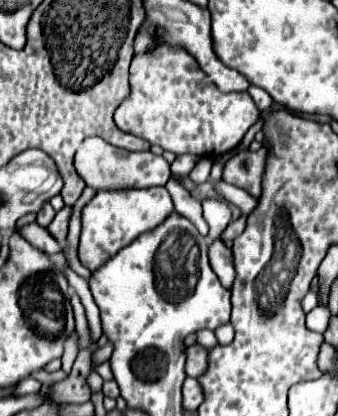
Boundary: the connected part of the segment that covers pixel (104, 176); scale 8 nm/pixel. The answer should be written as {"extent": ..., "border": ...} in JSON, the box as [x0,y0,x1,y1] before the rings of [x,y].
{"extent":[73,138,171,190],"border":[[[85,138],[79,146],[73,166],[77,174],[85,180],[87,186],[95,190],[105,188],[151,188],[151,186],[165,186],[171,178],[171,170],[167,162],[137,162],[131,160],[131,152],[111,146],[103,138]]]}

